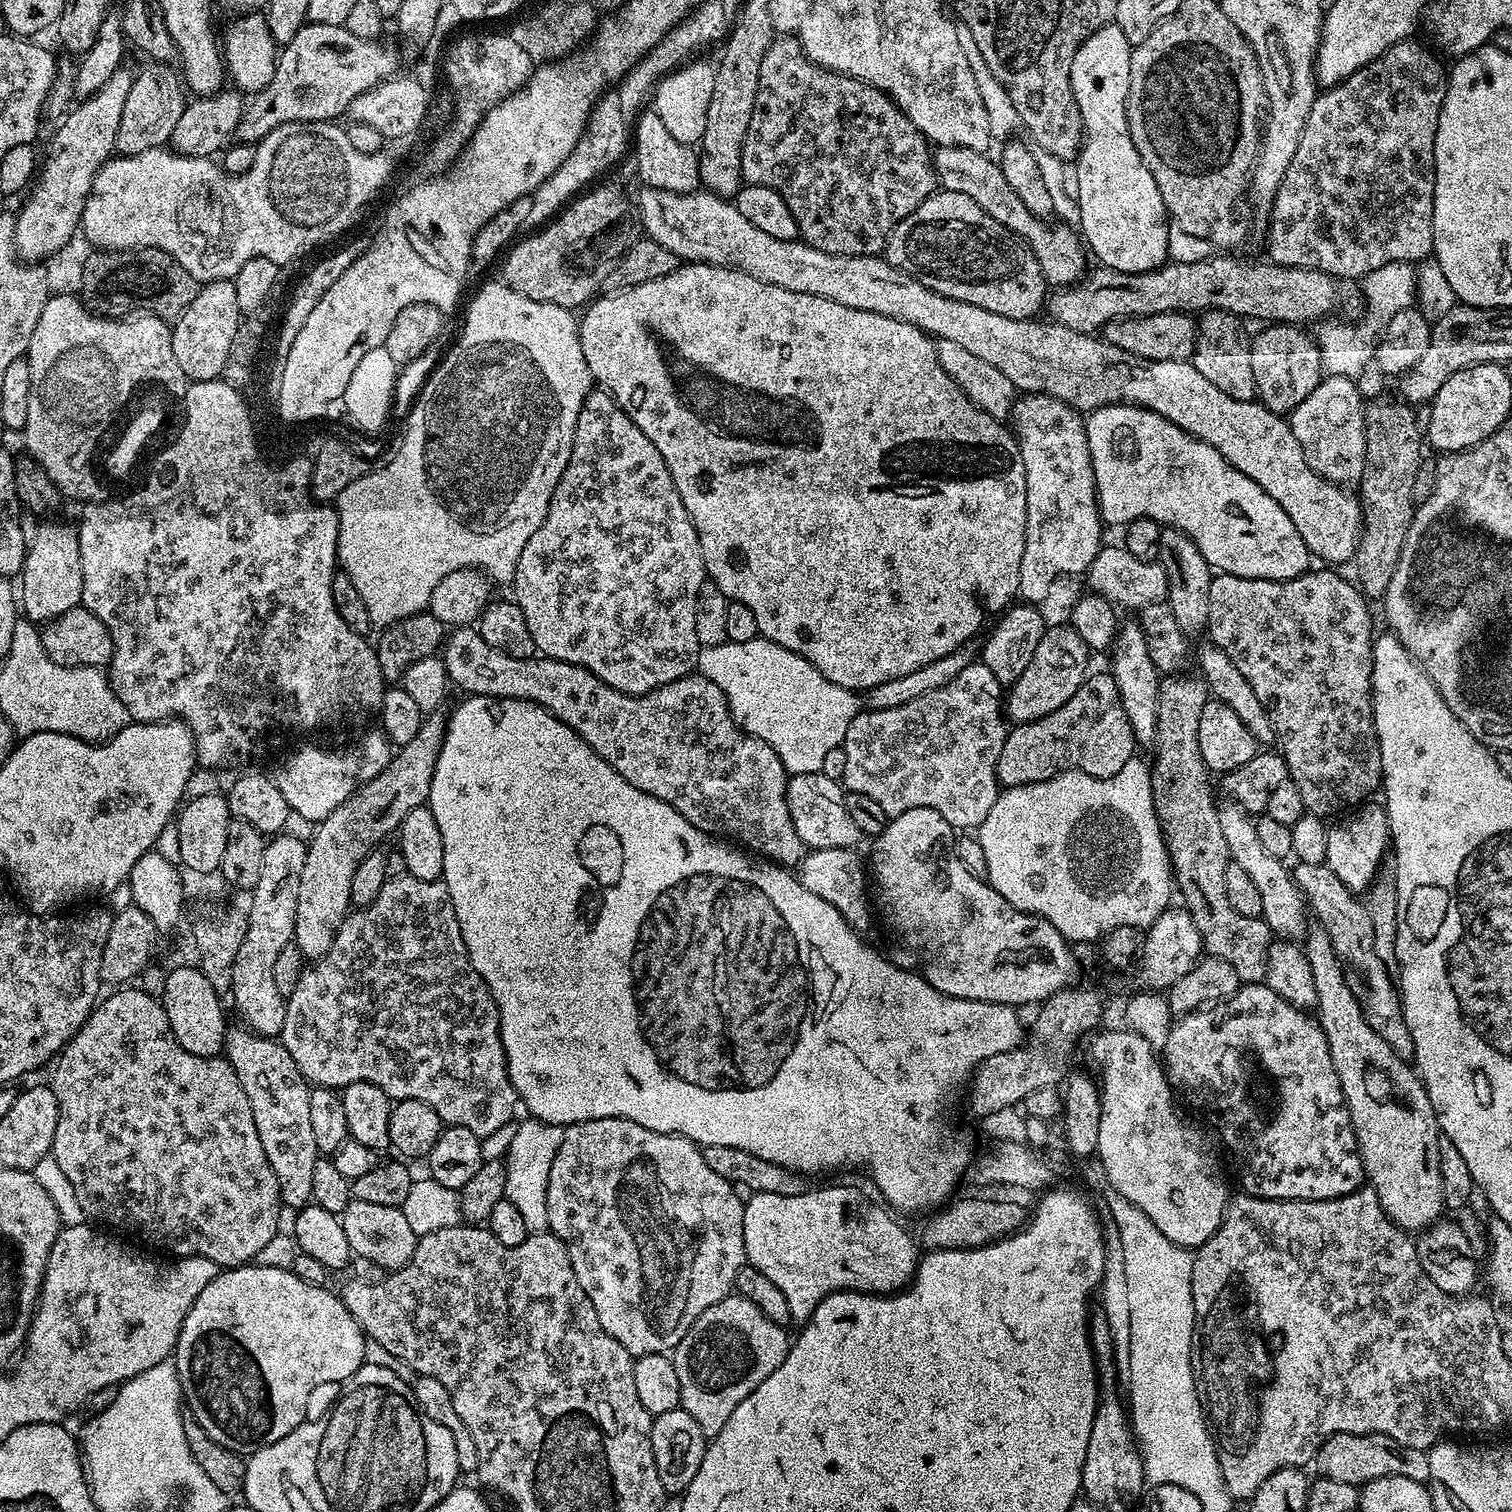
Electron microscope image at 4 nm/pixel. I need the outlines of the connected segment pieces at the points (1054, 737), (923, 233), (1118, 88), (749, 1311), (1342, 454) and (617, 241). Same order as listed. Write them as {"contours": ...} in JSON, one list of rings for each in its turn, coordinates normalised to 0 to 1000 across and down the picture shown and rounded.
{"contours":[[[[732,444],[720,446],[716,454],[710,456],[700,470],[687,475],[684,478],[671,479],[667,483],[665,491],[663,493],[663,499],[660,499],[659,515],[664,521],[673,521],[679,519],[686,519],[701,513],[702,511],[718,511],[724,515],[734,515],[745,507],[753,497],[751,486],[747,480],[747,475],[745,475],[745,470],[742,467],[742,462],[739,459],[739,454],[737,448]]],[[[620,126],[616,130],[612,130],[607,136],[607,139],[604,139],[601,143],[597,144],[597,147],[591,149],[590,154],[587,155],[587,159],[585,161],[583,169],[594,179],[606,183],[610,187],[610,189],[612,189],[620,194],[636,200],[642,200],[644,202],[649,202],[649,205],[655,205],[657,208],[663,208],[665,210],[671,210],[671,212],[683,211],[686,208],[685,206],[687,204],[688,206],[691,203],[692,196],[694,193],[694,188],[689,181],[689,176],[687,176],[687,171],[684,171],[684,165],[681,165],[679,160],[676,157],[671,156],[668,152],[665,152],[665,149],[663,149],[663,147],[657,147],[657,144],[655,144],[655,142],[652,142],[652,139],[649,139],[649,136],[647,136],[647,134],[644,134],[644,131],[639,131],[639,128],[634,128],[633,127]]],[[[736,15],[722,21],[710,36],[708,54],[717,81],[717,94],[710,108],[710,129],[714,138],[716,158],[729,177],[740,180],[762,180],[773,171],[773,149],[766,120],[755,107],[746,85],[749,33],[745,22]]],[[[482,856],[479,860],[465,868],[459,877],[456,877],[451,888],[444,892],[443,896],[448,909],[450,931],[456,935],[456,938],[459,938],[459,940],[462,940],[462,943],[464,943],[464,948],[467,951],[475,949],[478,943],[483,940],[483,935],[485,935],[485,933],[488,933],[488,930],[491,930],[491,927],[493,927],[493,925],[496,925],[496,922],[499,922],[499,919],[501,919],[501,917],[504,917],[504,914],[507,914],[507,911],[509,911],[509,909],[512,909],[512,906],[520,901],[522,891],[521,880],[519,876],[509,874],[509,872],[507,872],[507,869],[504,869],[499,861],[489,856]]],[[[876,248],[873,255],[868,258],[866,263],[858,266],[857,271],[853,273],[853,280],[856,290],[858,290],[858,295],[861,295],[861,300],[869,311],[875,317],[879,317],[880,320],[887,321],[899,321],[902,313],[903,306],[903,290],[902,289],[902,271],[903,269],[903,263],[899,263],[897,257],[897,252],[891,249]]],[[[405,122],[401,122],[400,124],[397,124],[392,124],[380,130],[364,147],[339,161],[337,166],[333,170],[333,187],[343,194],[348,194],[348,197],[353,197],[356,200],[364,200],[366,202],[376,205],[388,202],[394,194],[393,193],[397,187],[401,184],[402,180],[408,179],[409,173],[412,171],[421,157],[421,151],[422,153],[422,140],[419,133],[417,135],[413,130],[412,126],[407,124]]]]}

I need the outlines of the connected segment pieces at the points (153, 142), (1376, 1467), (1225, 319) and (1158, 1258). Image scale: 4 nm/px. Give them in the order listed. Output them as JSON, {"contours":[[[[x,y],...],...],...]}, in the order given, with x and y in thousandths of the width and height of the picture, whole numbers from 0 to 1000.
{"contours":[[[[98,41],[96,43],[88,50],[83,70],[81,70],[81,81],[78,81],[77,89],[77,101],[80,103],[91,103],[100,98],[109,97],[114,92],[115,83],[118,83],[123,68],[122,56],[114,42]]],[[[888,947],[878,950],[877,954],[874,954],[869,968],[870,970],[873,970],[872,972],[873,976],[880,978],[882,980],[893,980],[897,983],[901,983],[906,981],[907,979],[917,976],[933,978],[941,982],[944,982],[947,979],[946,967],[942,958],[927,956],[925,954],[922,954],[922,951],[913,947],[907,947],[906,948]]],[[[800,204],[793,210],[791,218],[791,231],[788,240],[798,250],[802,255],[806,255],[808,261],[813,261],[813,263],[819,265],[831,265],[831,253],[829,253],[829,242],[827,242],[827,231],[829,226],[825,226],[825,220],[823,218],[823,212],[815,206],[809,206],[806,204]]],[[[733,788],[733,802],[738,809],[741,819],[741,831],[743,833],[743,857],[746,859],[746,923],[749,946],[753,953],[754,964],[757,965],[757,978],[760,982],[773,981],[789,985],[788,979],[808,979],[808,972],[804,961],[804,953],[796,938],[794,923],[788,908],[788,883],[791,876],[790,856],[788,855],[789,829],[779,824],[763,811],[742,790]]]]}

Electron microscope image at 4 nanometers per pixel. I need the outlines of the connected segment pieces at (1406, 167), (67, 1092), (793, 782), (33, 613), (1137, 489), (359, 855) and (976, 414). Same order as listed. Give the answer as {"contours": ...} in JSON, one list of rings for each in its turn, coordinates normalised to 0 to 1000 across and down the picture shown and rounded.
{"contours":[[[[937,25],[925,26],[919,30],[911,38],[901,44],[896,49],[893,49],[887,56],[876,58],[871,63],[869,70],[866,70],[866,78],[864,78],[864,83],[861,83],[861,91],[858,91],[858,99],[856,99],[856,104],[848,118],[848,123],[845,123],[845,128],[841,132],[841,140],[838,146],[839,169],[842,175],[850,175],[851,177],[871,177],[878,180],[882,184],[886,183],[897,183],[901,184],[911,176],[917,176],[919,173],[941,173],[948,169],[948,160],[948,120],[950,120],[950,108],[948,107],[948,91],[951,89],[951,78],[954,75],[954,70],[958,59],[958,48],[952,43],[952,40],[944,32],[941,32]]],[[[82,652],[79,655],[75,655],[77,656],[75,659],[70,659],[71,658],[69,658],[68,661],[64,663],[63,666],[62,667],[61,670],[57,673],[57,676],[54,677],[53,681],[48,685],[48,687],[42,691],[42,695],[39,696],[38,700],[36,702],[36,704],[38,703],[37,710],[34,712],[33,719],[37,725],[38,737],[40,739],[38,739],[38,745],[36,747],[36,755],[34,756],[34,761],[33,763],[38,767],[38,771],[41,772],[41,776],[46,780],[46,783],[51,790],[52,795],[54,796],[54,801],[62,808],[67,806],[71,802],[71,798],[69,797],[69,783],[73,782],[73,780],[82,780],[79,783],[79,788],[82,790],[79,794],[79,796],[81,798],[85,799],[87,796],[87,792],[85,792],[87,788],[87,783],[85,780],[91,780],[91,782],[93,782],[93,810],[91,811],[90,815],[97,822],[104,823],[104,825],[109,825],[109,827],[111,827],[109,829],[113,829],[116,832],[120,831],[133,831],[134,832],[139,832],[139,835],[142,835],[148,840],[166,837],[175,823],[179,821],[179,819],[181,819],[184,815],[184,813],[186,812],[185,810],[187,797],[185,795],[185,788],[184,787],[184,779],[181,779],[181,774],[179,774],[179,769],[176,766],[176,761],[173,761],[173,755],[171,753],[171,745],[168,745],[168,737],[165,737],[165,729],[163,726],[163,721],[160,721],[160,716],[157,716],[157,710],[155,710],[155,705],[152,705],[151,700],[146,700],[146,698],[132,698],[131,697],[126,697],[126,694],[120,694],[118,687],[115,687],[115,681],[112,681],[112,676],[110,673],[110,668],[108,667],[108,663],[106,663],[104,659],[103,661],[99,657],[95,656],[93,653],[87,653],[90,652]]],[[[546,511],[522,513],[521,514],[521,535],[525,544],[525,549],[528,549],[528,554],[530,554],[532,562],[541,561],[562,561],[570,556],[567,546],[562,542],[558,532],[559,522],[556,517],[549,515]]],[[[27,346],[25,353],[18,360],[16,378],[12,382],[12,397],[15,407],[22,411],[31,411],[44,406],[53,399],[54,393],[52,351],[48,347],[31,346]]],[[[732,267],[728,270],[725,270],[719,273],[717,284],[720,290],[721,303],[724,308],[725,330],[728,335],[728,343],[731,347],[741,347],[740,348],[745,348],[751,344],[765,344],[768,348],[778,349],[788,355],[788,358],[791,359],[792,364],[798,369],[798,372],[802,374],[802,376],[813,381],[829,382],[830,384],[853,384],[866,378],[866,366],[864,358],[861,358],[861,353],[856,348],[856,345],[853,345],[853,340],[851,340],[851,337],[848,337],[848,335],[845,335],[845,332],[843,332],[843,329],[840,329],[840,327],[837,327],[837,324],[835,324],[835,321],[832,321],[832,319],[824,316],[824,313],[821,313],[816,308],[813,308],[813,306],[811,306],[811,303],[808,303],[808,300],[806,300],[806,298],[803,298],[803,295],[800,295],[797,291],[793,291],[784,284],[776,282],[776,279],[769,276],[769,274],[763,274],[760,270],[755,270],[753,267]]],[[[293,470],[281,473],[276,480],[276,485],[271,491],[261,495],[259,503],[247,516],[242,516],[236,521],[226,533],[208,546],[209,551],[202,558],[202,570],[200,570],[200,581],[197,581],[197,599],[194,624],[204,636],[212,635],[221,626],[221,620],[233,600],[231,583],[234,575],[239,573],[244,565],[249,563],[257,552],[261,551],[269,538],[282,532],[287,507],[292,496],[296,478]]],[[[455,173],[447,177],[442,183],[425,187],[410,192],[411,193],[407,193],[405,196],[399,196],[397,198],[392,198],[386,204],[386,210],[385,208],[383,210],[384,226],[388,242],[390,245],[392,252],[399,259],[403,260],[409,266],[409,269],[419,279],[419,282],[422,282],[422,284],[425,284],[425,287],[427,287],[427,290],[430,290],[430,292],[435,295],[435,300],[438,300],[443,311],[443,316],[451,329],[451,335],[454,335],[459,351],[462,353],[468,383],[474,386],[474,389],[481,395],[482,397],[491,398],[491,401],[494,401],[497,403],[505,423],[533,435],[546,448],[554,454],[564,456],[573,456],[578,454],[583,454],[583,451],[589,451],[589,448],[597,448],[597,446],[604,446],[604,443],[608,443],[609,440],[612,440],[620,435],[626,435],[626,433],[637,429],[644,423],[643,420],[650,414],[651,409],[655,405],[663,405],[673,396],[675,390],[676,366],[679,364],[679,345],[680,345],[679,308],[676,306],[675,292],[667,284],[667,286],[664,284],[665,281],[662,278],[650,272],[644,266],[642,266],[640,261],[631,253],[628,247],[623,245],[623,239],[620,238],[619,233],[619,225],[610,220],[608,216],[573,205],[565,205],[562,202],[557,202],[557,200],[549,200],[538,194],[530,194],[525,192],[520,192],[517,189],[501,187],[501,184],[496,184],[496,181],[491,181],[485,177],[474,177],[471,175]]]]}

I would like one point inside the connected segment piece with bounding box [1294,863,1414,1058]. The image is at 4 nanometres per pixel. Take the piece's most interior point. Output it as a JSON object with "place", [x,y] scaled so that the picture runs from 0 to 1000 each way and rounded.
{"place":[888,604]}

